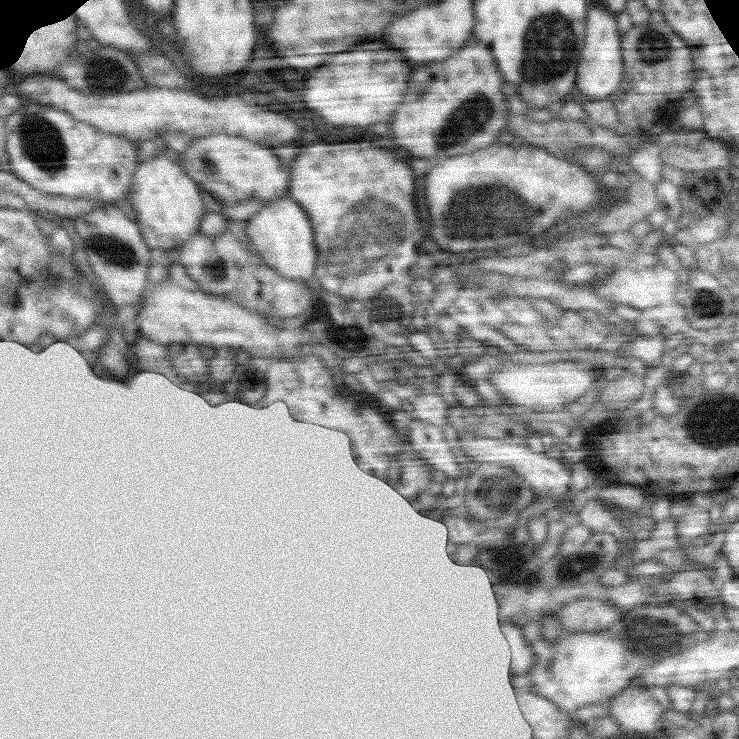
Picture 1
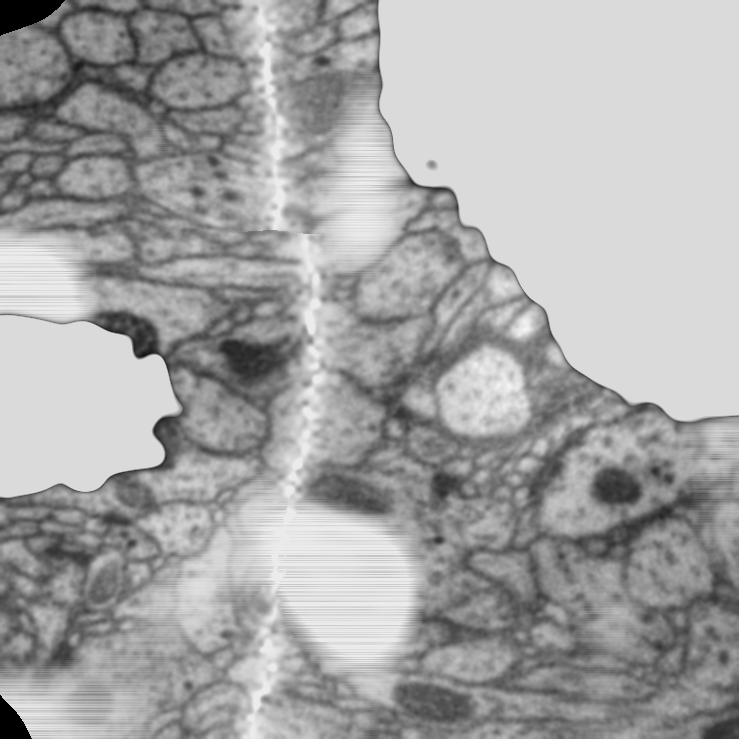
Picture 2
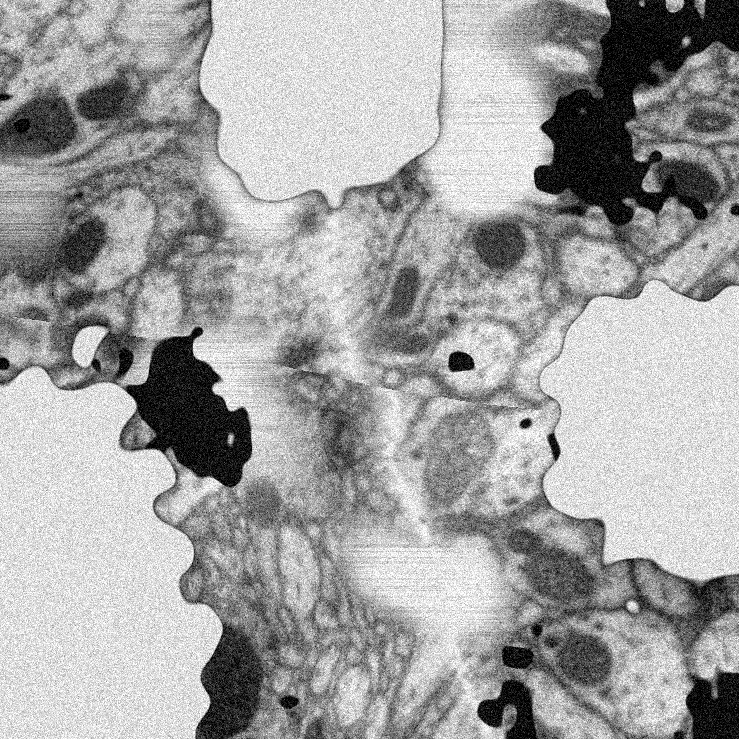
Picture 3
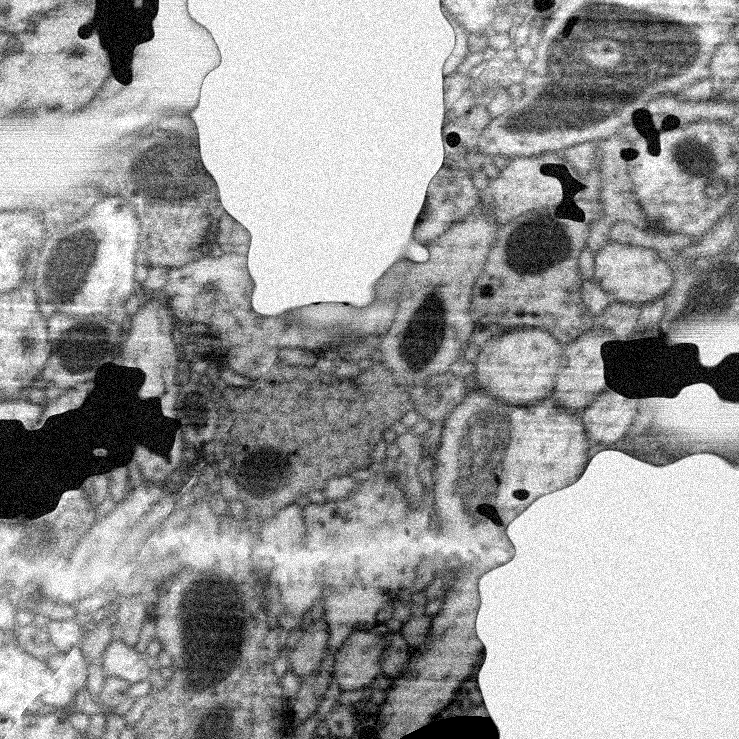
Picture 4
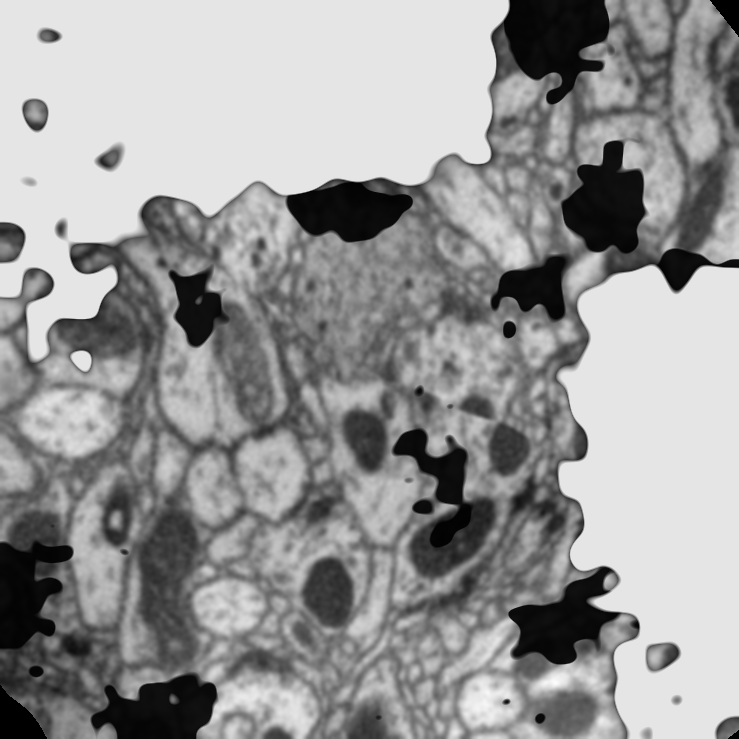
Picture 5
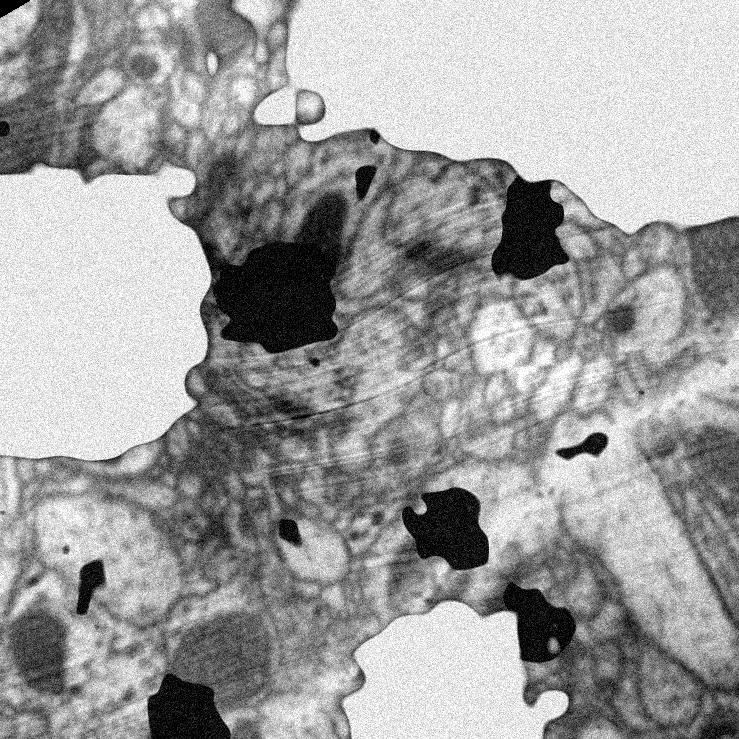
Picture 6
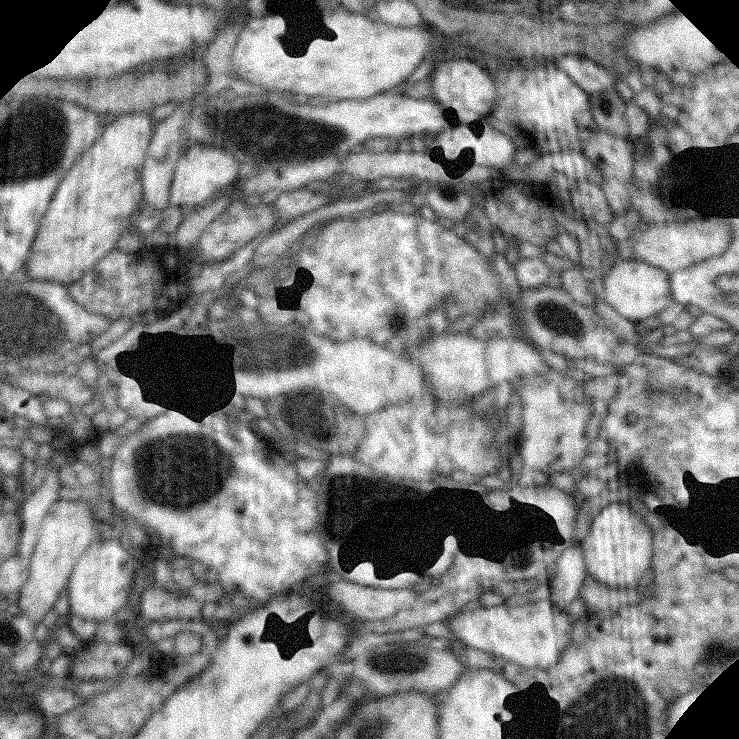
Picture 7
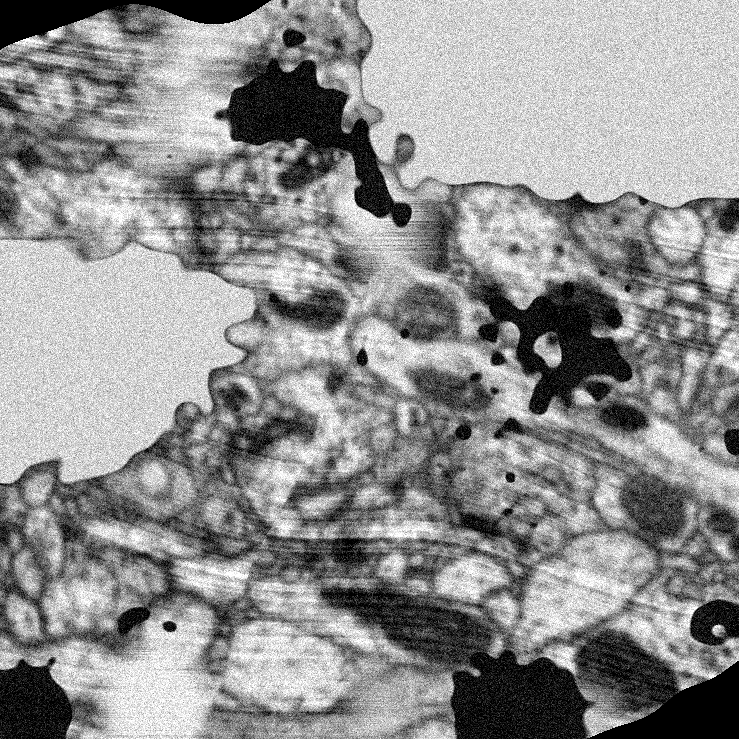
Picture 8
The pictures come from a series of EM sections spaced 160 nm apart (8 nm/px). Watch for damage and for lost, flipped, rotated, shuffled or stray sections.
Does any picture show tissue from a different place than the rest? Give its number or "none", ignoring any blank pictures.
2

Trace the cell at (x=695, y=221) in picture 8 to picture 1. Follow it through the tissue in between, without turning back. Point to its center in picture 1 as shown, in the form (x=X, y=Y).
(x=642, y=288)

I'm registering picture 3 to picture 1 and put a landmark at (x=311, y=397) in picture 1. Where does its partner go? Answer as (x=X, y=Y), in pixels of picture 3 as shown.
(x=358, y=257)

